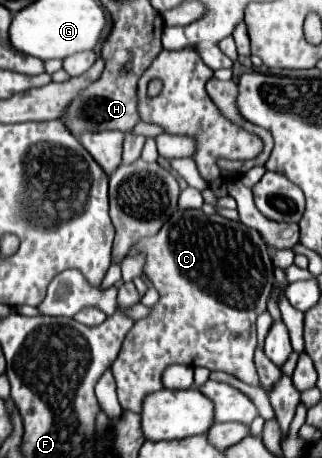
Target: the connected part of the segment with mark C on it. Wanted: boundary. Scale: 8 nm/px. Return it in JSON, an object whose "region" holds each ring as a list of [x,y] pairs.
{"region":[[[177,210],[177,214],[173,214],[163,224],[159,234],[141,238],[129,250],[129,256],[137,254],[145,256],[143,274],[151,280],[161,298],[151,308],[151,316],[135,322],[123,342],[119,358],[111,366],[117,382],[117,398],[123,410],[141,414],[143,398],[147,398],[147,394],[163,390],[161,376],[165,368],[173,364],[221,370],[249,386],[261,388],[261,380],[253,362],[253,350],[257,346],[255,318],[265,312],[275,276],[267,244],[263,242],[259,232],[243,226],[243,222],[229,222],[223,216],[207,216],[203,210]]]}

